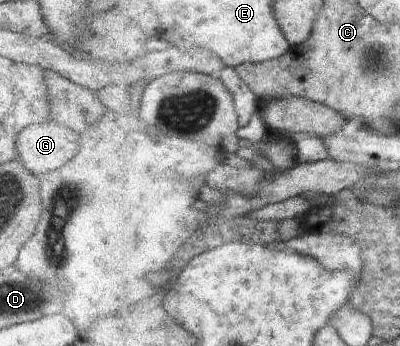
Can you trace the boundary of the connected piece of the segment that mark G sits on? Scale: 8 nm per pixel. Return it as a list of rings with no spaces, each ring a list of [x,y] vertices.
[[[30,125],[16,137],[20,161],[36,175],[64,167],[78,153],[78,135],[62,125]]]

